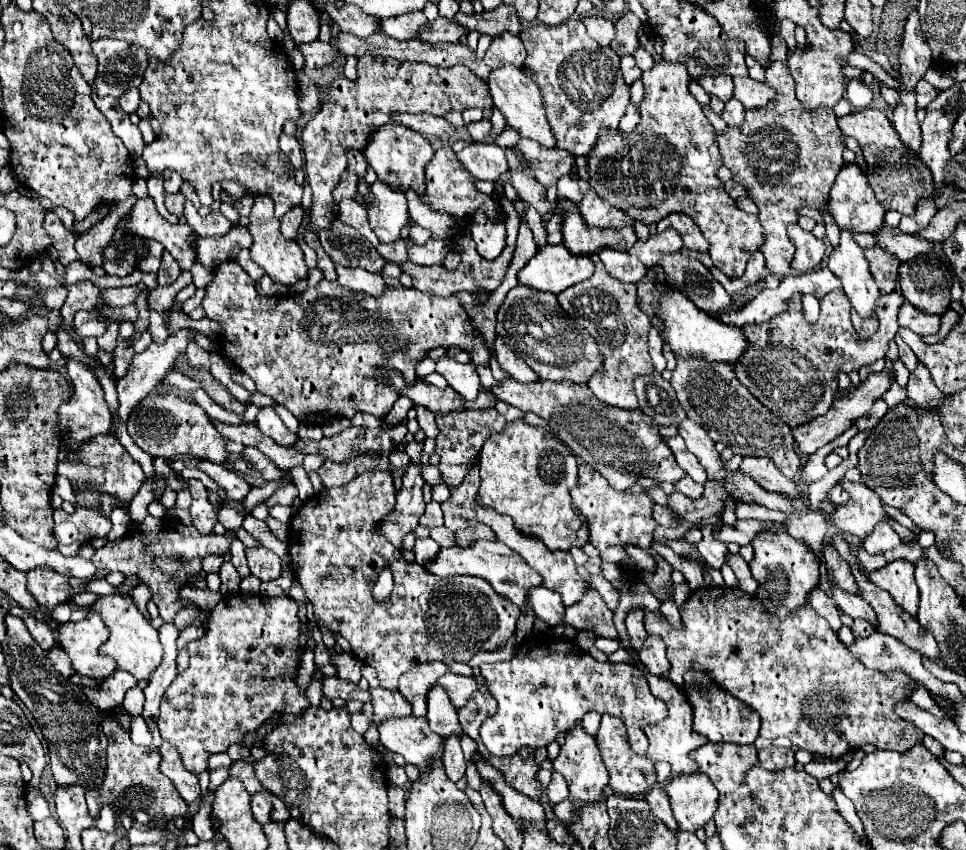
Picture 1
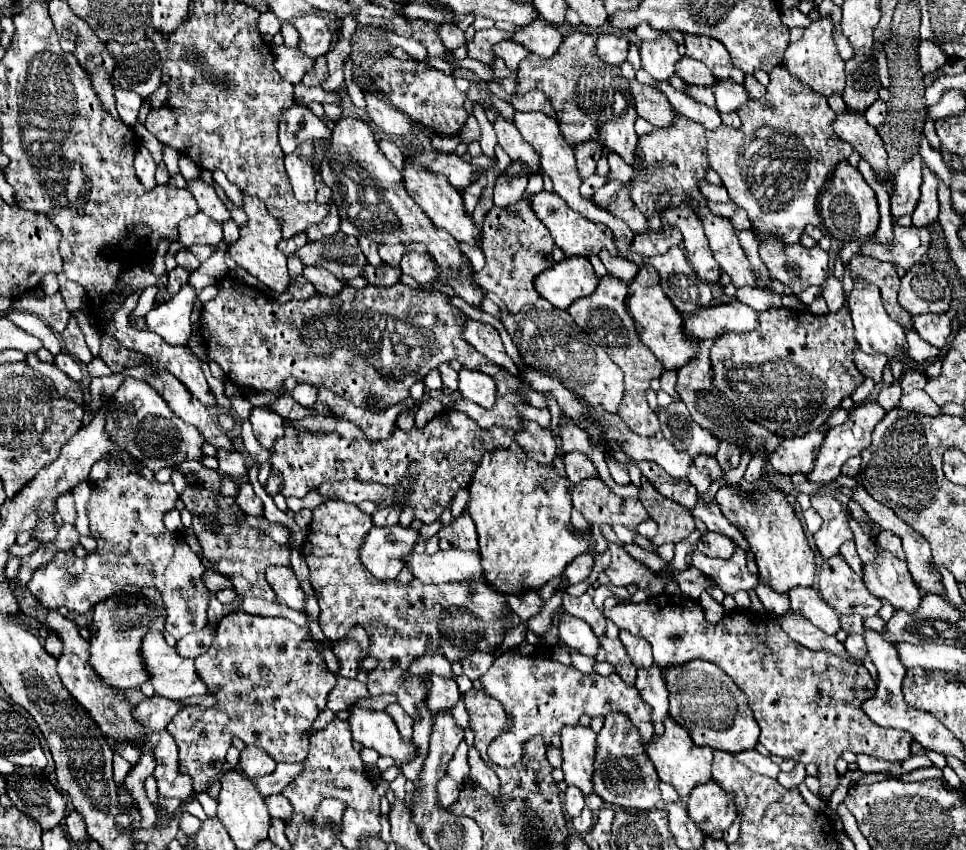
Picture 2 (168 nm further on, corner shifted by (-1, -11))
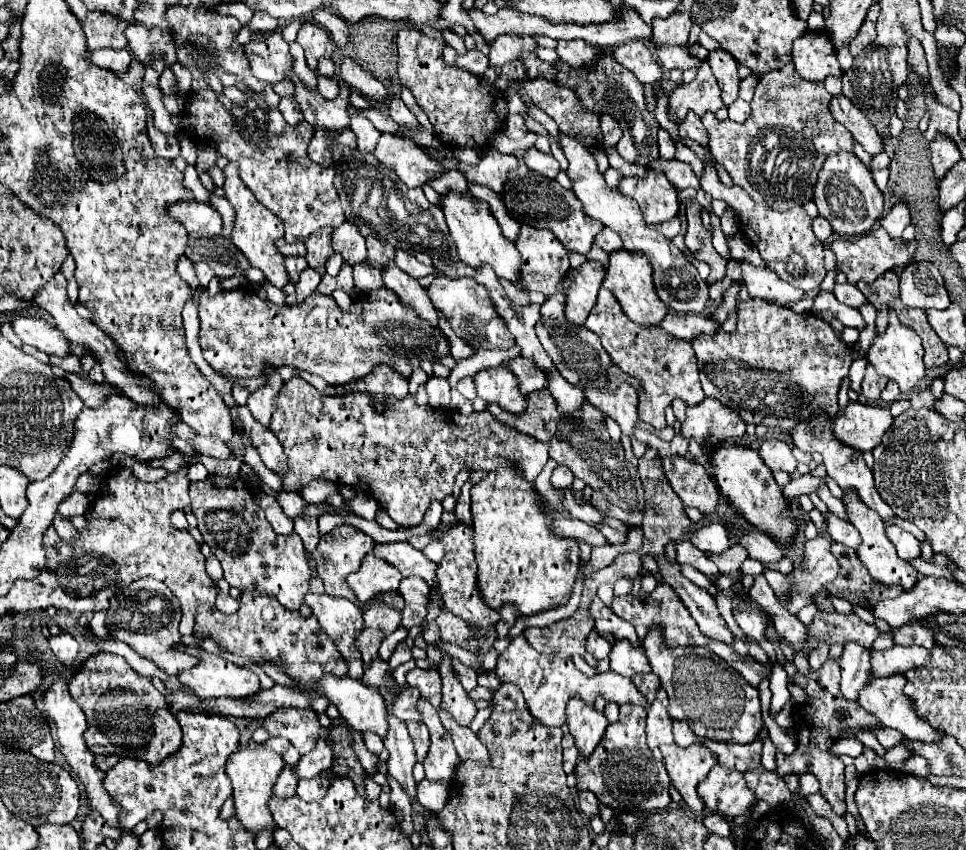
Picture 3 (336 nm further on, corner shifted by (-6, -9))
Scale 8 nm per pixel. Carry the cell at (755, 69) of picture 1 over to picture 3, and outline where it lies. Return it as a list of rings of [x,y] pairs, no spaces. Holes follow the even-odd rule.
[[[750,74],[748,78],[744,78],[744,80],[740,82],[740,98],[746,100],[746,102],[750,102],[752,96],[754,96],[756,86],[758,86],[758,76],[756,76],[756,74]]]

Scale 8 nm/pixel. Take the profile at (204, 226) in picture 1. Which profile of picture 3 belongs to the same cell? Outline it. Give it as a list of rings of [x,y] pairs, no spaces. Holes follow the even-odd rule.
[[[176,202],[170,206],[170,218],[178,218],[188,232],[206,232],[206,234],[220,234],[222,232],[222,218],[210,206],[202,202]]]

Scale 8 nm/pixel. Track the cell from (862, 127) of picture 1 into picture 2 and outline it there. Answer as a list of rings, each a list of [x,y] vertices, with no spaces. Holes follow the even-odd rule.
[[[855,112],[839,114],[837,120],[833,122],[833,130],[841,140],[847,140],[861,154],[861,158],[865,158],[871,164],[875,176],[879,178],[879,182],[883,182],[883,186],[887,188],[893,186],[893,176],[887,164],[883,140],[879,132],[867,124],[865,116]]]

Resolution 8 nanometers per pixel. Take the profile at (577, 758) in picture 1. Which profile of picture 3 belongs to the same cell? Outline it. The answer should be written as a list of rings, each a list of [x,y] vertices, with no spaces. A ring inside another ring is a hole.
[[[572,698],[568,702],[566,714],[568,714],[570,734],[576,738],[576,748],[580,750],[582,756],[592,754],[608,726],[606,716],[598,712],[594,706],[582,702],[580,698]]]

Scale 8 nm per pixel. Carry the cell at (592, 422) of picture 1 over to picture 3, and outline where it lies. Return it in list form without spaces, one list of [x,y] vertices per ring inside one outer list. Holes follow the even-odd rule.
[[[666,456],[662,458],[662,466],[684,506],[698,508],[702,514],[716,512],[720,494],[706,470],[698,470],[696,464],[684,456]]]

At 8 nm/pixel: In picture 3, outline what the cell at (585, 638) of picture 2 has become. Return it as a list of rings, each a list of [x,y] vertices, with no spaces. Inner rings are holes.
[[[592,630],[590,636],[588,636],[588,640],[586,640],[586,650],[588,650],[596,660],[604,660],[604,658],[608,658],[608,654],[610,654],[610,650],[612,650],[612,644],[610,644],[606,638],[602,638],[596,630]]]

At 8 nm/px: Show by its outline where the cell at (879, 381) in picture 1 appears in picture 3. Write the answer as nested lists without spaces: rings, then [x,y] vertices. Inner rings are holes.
[[[768,438],[760,444],[758,454],[762,458],[762,462],[774,472],[774,470],[782,470],[782,472],[792,472],[796,468],[796,462],[792,458],[792,450],[786,442],[782,440],[774,440]]]

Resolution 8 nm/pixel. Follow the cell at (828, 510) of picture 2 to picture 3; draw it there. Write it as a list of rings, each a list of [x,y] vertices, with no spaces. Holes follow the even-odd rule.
[[[830,534],[816,536],[805,543],[804,560],[790,574],[792,590],[786,602],[786,610],[790,614],[798,614],[800,608],[810,604],[814,596],[836,578],[838,562],[830,554],[830,544],[832,544]]]

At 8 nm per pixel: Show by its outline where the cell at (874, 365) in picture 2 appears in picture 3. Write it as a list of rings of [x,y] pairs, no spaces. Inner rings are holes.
[[[868,364],[868,368],[866,368],[866,378],[862,380],[862,396],[864,398],[868,398],[868,400],[878,400],[880,398],[880,392],[884,390],[884,386],[886,386],[886,378],[882,378],[882,376],[878,376],[876,372],[874,372],[874,368]]]

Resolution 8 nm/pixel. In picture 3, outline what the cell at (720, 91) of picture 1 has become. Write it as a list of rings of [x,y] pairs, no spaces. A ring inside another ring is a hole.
[[[658,46],[656,48],[656,58],[660,62],[660,66],[664,66],[666,70],[688,70],[688,68],[698,68],[700,60],[692,58],[682,46]]]

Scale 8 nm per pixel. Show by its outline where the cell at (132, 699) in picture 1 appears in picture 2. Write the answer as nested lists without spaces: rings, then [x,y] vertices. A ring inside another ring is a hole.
[[[108,740],[108,743],[113,751],[113,773],[114,780],[117,784],[117,792],[121,792],[125,778],[132,767],[129,762],[127,762],[125,759],[122,759],[122,757],[116,753],[116,743],[113,740]]]

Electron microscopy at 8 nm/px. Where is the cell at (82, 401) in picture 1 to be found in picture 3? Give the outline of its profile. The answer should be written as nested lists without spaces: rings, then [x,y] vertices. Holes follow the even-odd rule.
[[[70,355],[68,358],[56,358],[56,356],[50,356],[50,362],[52,362],[52,366],[64,368],[66,372],[77,374],[81,372],[80,358],[76,355]]]

